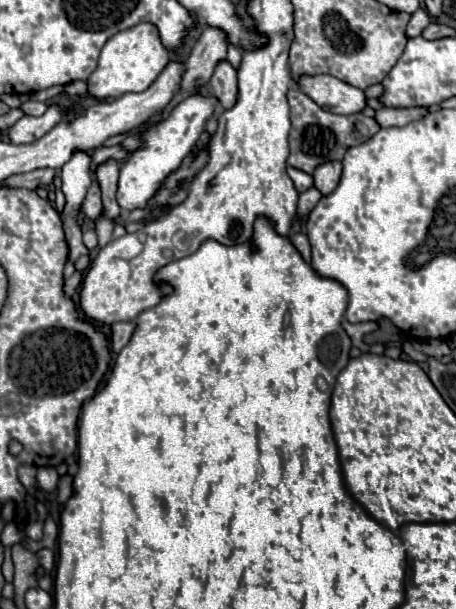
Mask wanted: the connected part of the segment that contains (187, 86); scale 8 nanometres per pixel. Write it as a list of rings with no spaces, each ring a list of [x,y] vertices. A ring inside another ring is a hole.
[[[206,28],[190,50],[190,56],[186,58],[186,70],[182,74],[180,90],[162,110],[162,120],[166,120],[182,100],[198,94],[200,88],[210,82],[214,68],[222,60],[226,60],[226,36],[216,28]]]

